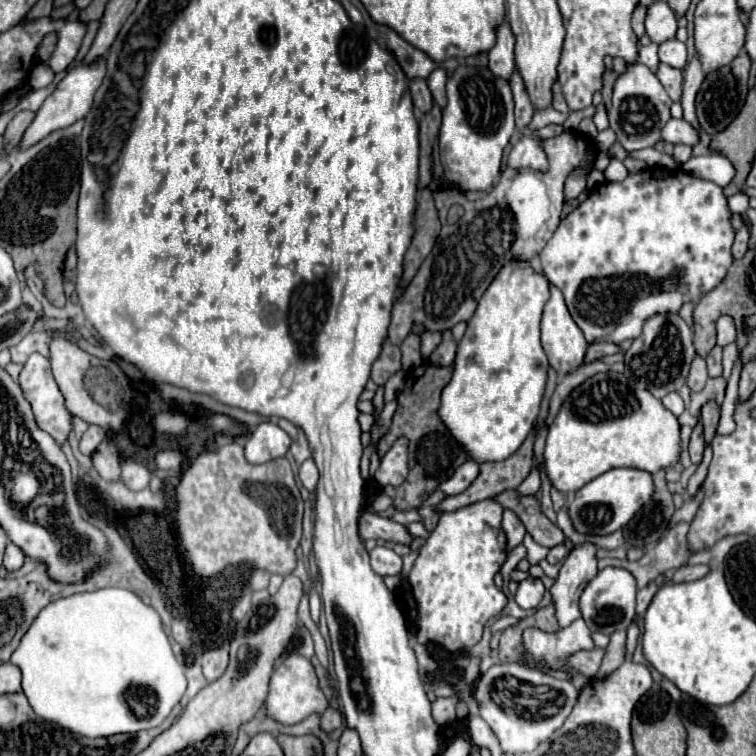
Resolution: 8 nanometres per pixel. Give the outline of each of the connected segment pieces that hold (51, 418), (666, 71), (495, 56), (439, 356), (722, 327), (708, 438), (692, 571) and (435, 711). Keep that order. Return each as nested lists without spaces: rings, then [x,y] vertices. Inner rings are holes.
[[[32,354],[22,372],[20,372],[20,378],[18,378],[18,384],[24,392],[24,398],[30,402],[32,406],[32,412],[36,416],[36,424],[40,424],[40,430],[48,432],[58,446],[62,446],[66,440],[68,440],[68,434],[72,432],[72,414],[68,412],[66,404],[64,404],[64,396],[52,376],[52,370],[50,370],[50,360],[42,354]]]
[[[660,64],[656,76],[662,82],[662,86],[666,88],[668,96],[674,102],[680,102],[680,98],[682,98],[682,70],[676,70],[676,68],[670,68],[666,64]]]
[[[508,22],[496,30],[496,46],[488,52],[488,68],[496,78],[508,80],[514,72],[514,34]]]
[[[450,332],[442,334],[442,344],[428,356],[428,362],[434,366],[452,366],[456,356],[456,342],[452,340]]]
[[[722,316],[716,322],[716,330],[718,330],[718,346],[726,346],[730,342],[736,340],[736,328],[734,328],[734,320],[730,316]]]
[[[708,402],[702,408],[702,428],[704,428],[704,442],[706,446],[712,442],[712,438],[716,436],[716,426],[718,426],[718,418],[720,418],[720,408],[714,402]]]
[[[696,564],[696,566],[682,566],[682,568],[678,568],[676,572],[674,572],[674,576],[672,576],[672,582],[674,584],[678,584],[678,582],[692,582],[692,580],[698,580],[698,578],[702,578],[702,576],[706,576],[708,574],[708,566],[704,566],[704,564]]]
[[[450,696],[450,698],[436,698],[436,702],[432,704],[432,716],[438,724],[450,724],[456,720],[456,706],[458,706],[458,698]]]

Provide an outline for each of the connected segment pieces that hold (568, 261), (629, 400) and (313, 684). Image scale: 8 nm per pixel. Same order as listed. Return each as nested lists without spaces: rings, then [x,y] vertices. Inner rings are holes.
[[[646,168],[642,172],[636,172],[636,174],[628,174],[622,182],[604,182],[600,184],[596,190],[592,190],[588,194],[588,198],[572,212],[568,214],[558,230],[554,232],[554,236],[550,238],[550,242],[546,244],[546,248],[540,252],[538,260],[540,260],[540,266],[546,274],[546,278],[550,280],[552,286],[556,286],[562,294],[564,294],[564,300],[566,300],[566,306],[574,318],[574,322],[580,326],[580,330],[584,332],[586,340],[592,344],[592,342],[622,342],[622,340],[634,340],[636,336],[640,336],[642,332],[642,326],[644,326],[644,320],[656,316],[656,314],[664,314],[664,312],[678,312],[682,308],[682,304],[686,302],[698,302],[704,294],[708,294],[712,288],[716,288],[716,284],[720,284],[720,280],[724,280],[730,264],[732,264],[732,244],[734,244],[734,236],[736,236],[736,230],[732,228],[730,224],[730,218],[732,218],[732,212],[728,208],[728,200],[724,196],[724,190],[714,184],[714,182],[708,182],[708,180],[702,180],[702,178],[696,178],[692,174],[686,174],[684,170],[676,168],[676,170],[668,170],[668,168]]]
[[[618,372],[596,374],[584,384],[580,384],[562,404],[556,420],[548,428],[544,458],[546,458],[546,474],[552,480],[554,488],[560,492],[576,492],[596,476],[612,470],[612,468],[636,468],[644,472],[670,470],[680,460],[680,422],[678,418],[662,404],[662,400],[654,398],[648,390],[634,388],[634,384]]]
[[[292,652],[276,666],[272,680],[270,680],[266,708],[268,708],[268,714],[282,724],[298,724],[300,720],[308,718],[310,714],[324,714],[324,710],[328,708],[328,698],[324,696],[324,692],[318,684],[316,670],[308,658]]]

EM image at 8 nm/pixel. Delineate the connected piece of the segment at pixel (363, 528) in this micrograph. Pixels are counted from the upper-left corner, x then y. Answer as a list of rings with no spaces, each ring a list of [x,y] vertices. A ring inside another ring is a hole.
[[[364,512],[360,518],[360,538],[362,540],[382,538],[386,542],[404,544],[404,546],[410,546],[414,540],[414,536],[408,532],[406,526],[402,526],[390,518],[382,518],[378,514],[372,514],[372,512]]]

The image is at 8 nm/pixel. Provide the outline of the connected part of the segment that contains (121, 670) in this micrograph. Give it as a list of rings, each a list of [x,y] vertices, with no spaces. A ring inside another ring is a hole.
[[[100,588],[94,592],[72,594],[48,604],[38,614],[28,634],[22,638],[10,662],[22,670],[22,690],[34,712],[40,718],[60,724],[62,728],[68,728],[70,732],[82,734],[86,738],[108,738],[114,734],[134,734],[156,728],[168,718],[172,708],[186,692],[184,666],[172,654],[172,646],[158,612],[138,594],[126,588]],[[130,686],[146,686],[156,692],[158,704],[152,718],[138,720],[134,716],[124,698],[124,692]]]

